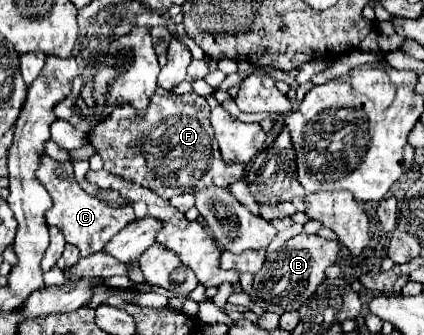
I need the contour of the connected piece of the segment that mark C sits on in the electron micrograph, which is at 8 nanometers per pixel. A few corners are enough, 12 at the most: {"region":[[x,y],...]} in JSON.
{"region":[[40,155],[36,179],[54,205],[46,223],[82,257],[136,219],[76,183],[70,161]]}

